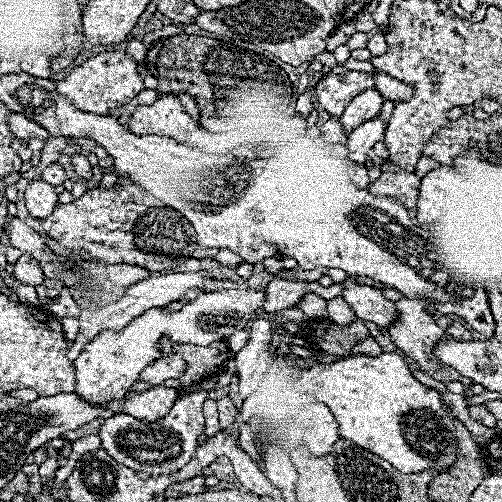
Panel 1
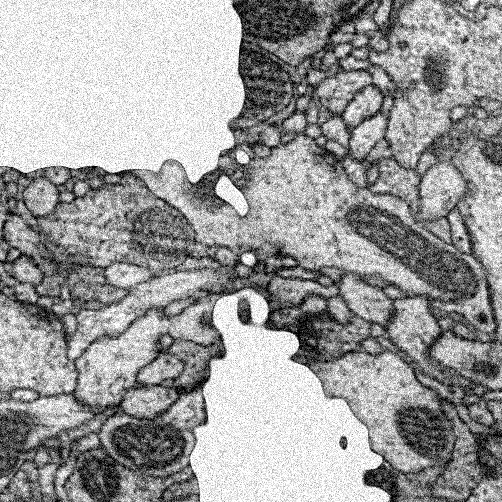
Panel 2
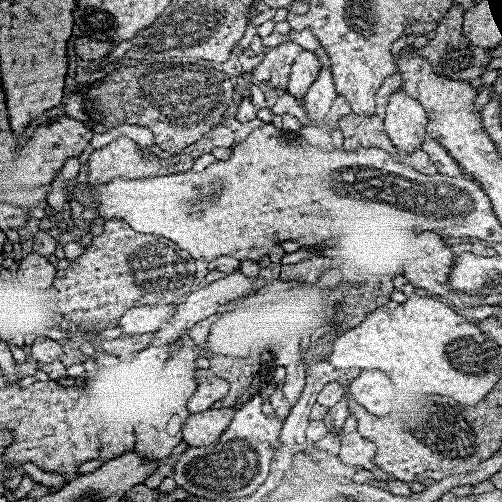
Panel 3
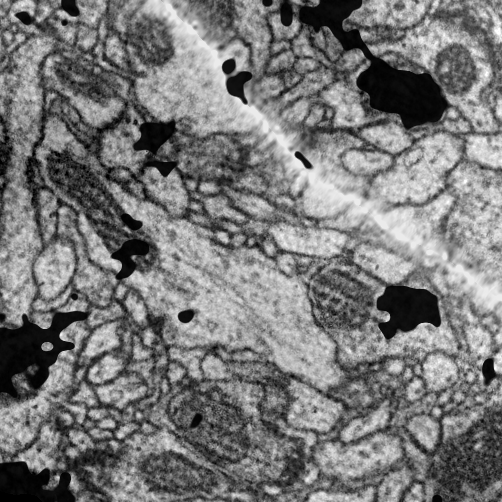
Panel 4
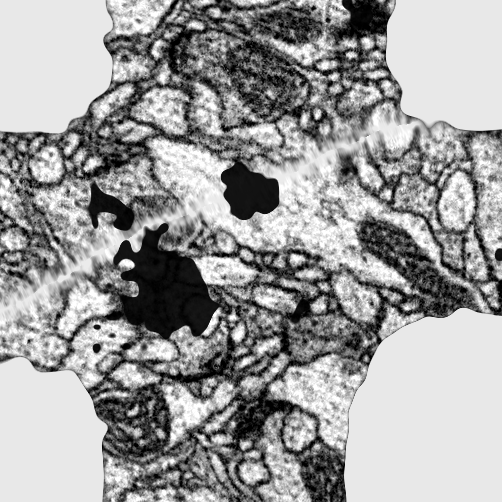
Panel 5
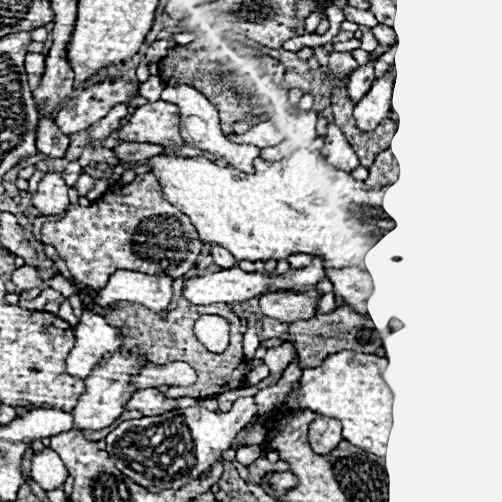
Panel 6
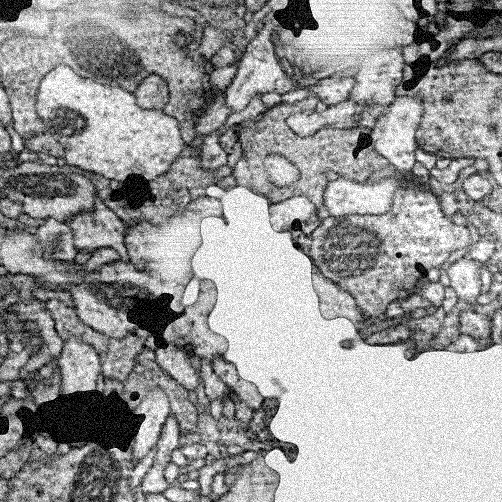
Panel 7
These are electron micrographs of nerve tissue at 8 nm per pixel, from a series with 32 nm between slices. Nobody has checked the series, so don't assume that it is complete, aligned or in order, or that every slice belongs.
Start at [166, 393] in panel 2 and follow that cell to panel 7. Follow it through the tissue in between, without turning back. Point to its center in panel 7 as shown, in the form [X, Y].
[330, 91]

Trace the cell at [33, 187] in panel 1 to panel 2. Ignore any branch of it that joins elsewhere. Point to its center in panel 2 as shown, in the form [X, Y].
[42, 198]

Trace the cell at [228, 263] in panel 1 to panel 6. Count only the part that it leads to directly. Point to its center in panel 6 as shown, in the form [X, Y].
[221, 256]

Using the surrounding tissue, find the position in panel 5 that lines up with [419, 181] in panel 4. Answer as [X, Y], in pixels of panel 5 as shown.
[96, 339]

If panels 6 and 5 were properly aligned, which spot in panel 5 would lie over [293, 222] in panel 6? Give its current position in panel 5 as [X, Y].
[298, 216]

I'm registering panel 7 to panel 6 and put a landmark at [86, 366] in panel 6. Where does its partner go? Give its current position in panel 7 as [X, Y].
[399, 112]

